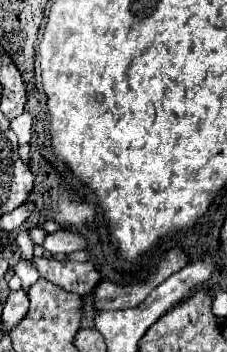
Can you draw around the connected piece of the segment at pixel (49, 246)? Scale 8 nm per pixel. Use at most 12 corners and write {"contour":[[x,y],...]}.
{"contour":[[59,230],[45,236],[43,248],[51,256],[85,248],[85,238]]}

